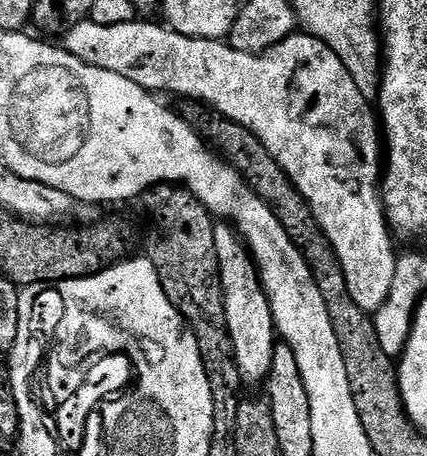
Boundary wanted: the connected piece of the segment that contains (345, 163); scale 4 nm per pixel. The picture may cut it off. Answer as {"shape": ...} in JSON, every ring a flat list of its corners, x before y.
{"shape":[[88,20,80,22,75,24,75,28,71,28,64,34,64,49,79,60,86,62,87,65,101,68,107,72,115,72,115,76,123,76,127,80,131,80,131,84,139,84,144,90,158,92,157,90,169,89,173,94,186,94,186,99,200,100,204,105,222,114,224,118,230,118,232,122,238,122,240,126,248,128,263,144,263,148,267,148,267,152,271,152,271,156,277,161,279,168,283,168,285,175,293,181,297,191,307,200,315,220,321,225,327,240,335,248,335,256,339,256,343,276,347,276,347,292,351,296,351,300,355,300,355,304,359,304,359,308,363,308,366,314,376,315,377,310,383,308,383,304,391,292,391,280,395,278,395,268,397,267,397,258,395,253,393,254,392,240,394,241,394,239,391,237,391,227,385,217,381,191,383,186,383,144,379,139,378,119,375,117,374,111,373,114,369,111,370,103,363,96,363,92,359,92,359,84,355,84,351,72,347,72,343,60,339,60,339,56,335,56,335,52,331,52,331,48,327,48,327,44,323,44,323,40,313,38,304,32,290,34,288,38,275,44,270,50,264,50,262,54,248,54,234,50,232,46,221,40,183,36,179,32,170,30,164,24,156,26,153,22,141,21,134,20,127,24,111,24,110,26,95,24]]}

